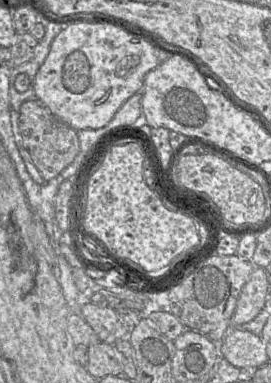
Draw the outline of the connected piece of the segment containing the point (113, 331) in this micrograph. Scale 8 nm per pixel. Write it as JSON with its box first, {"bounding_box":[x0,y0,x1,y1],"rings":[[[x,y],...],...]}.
{"bounding_box":[80,303,132,344],"rings":[[[85,303],[80,307],[80,314],[102,342],[114,344],[118,340],[129,338],[132,329],[124,325],[112,308]]]}

